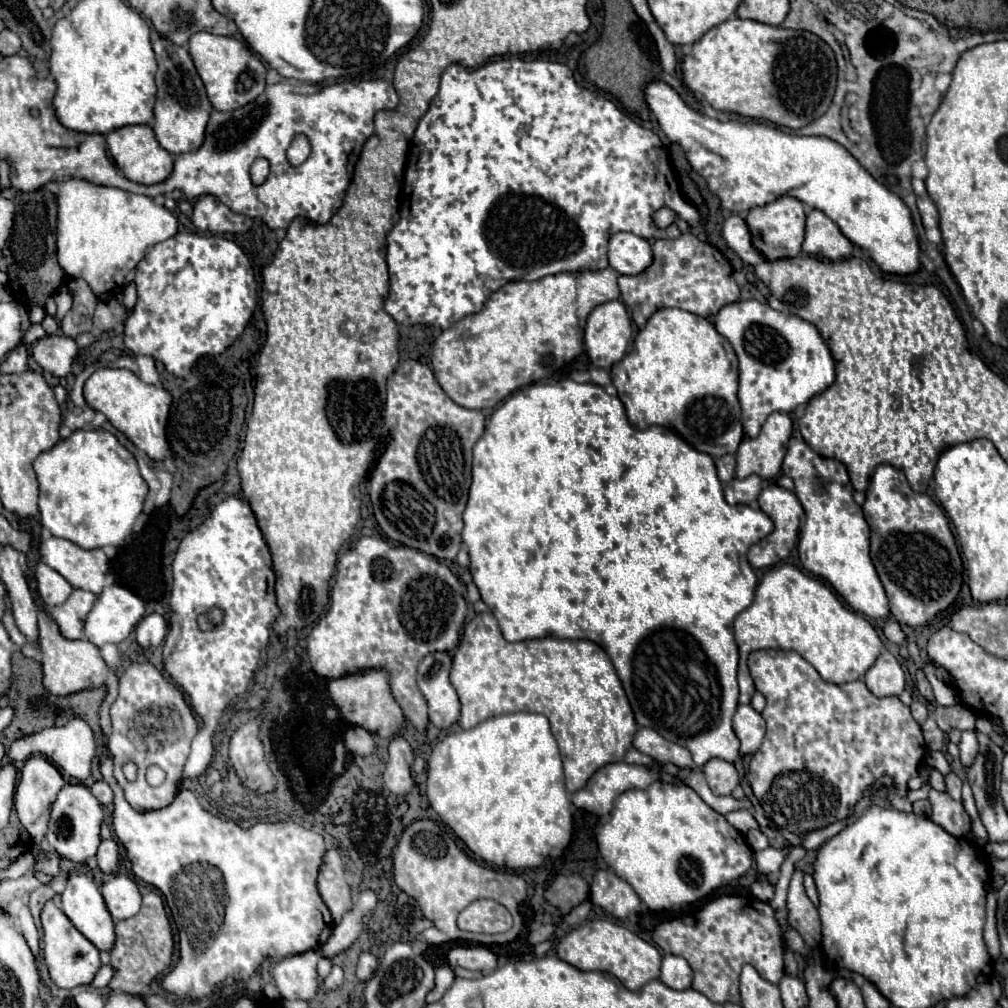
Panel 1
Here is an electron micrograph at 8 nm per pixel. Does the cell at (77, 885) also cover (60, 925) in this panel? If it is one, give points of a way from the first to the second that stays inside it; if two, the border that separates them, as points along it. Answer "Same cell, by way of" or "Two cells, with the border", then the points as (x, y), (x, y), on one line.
Two cells, with the border (57, 902), (61, 907), (61, 911), (74, 924), (76, 930), (79, 930), (90, 940), (102, 955)

